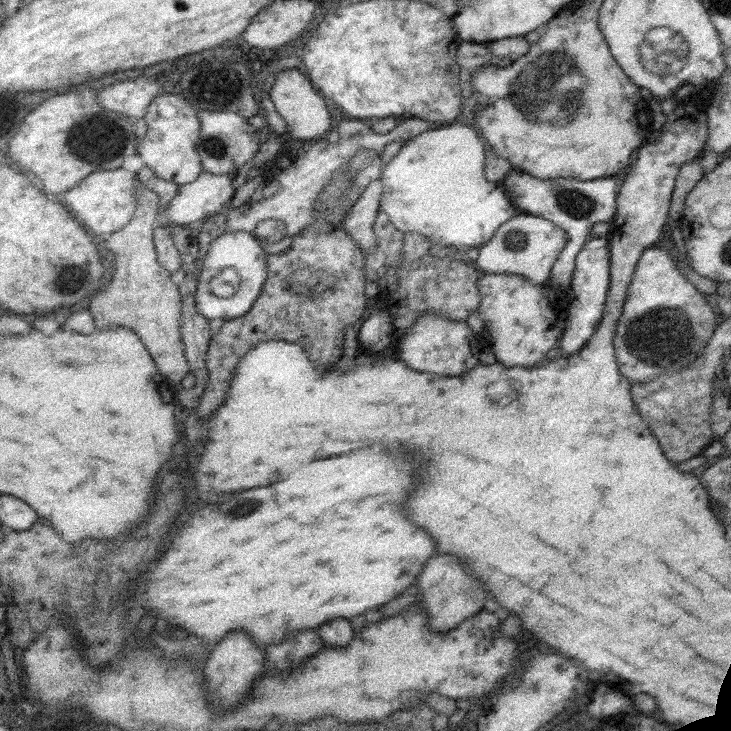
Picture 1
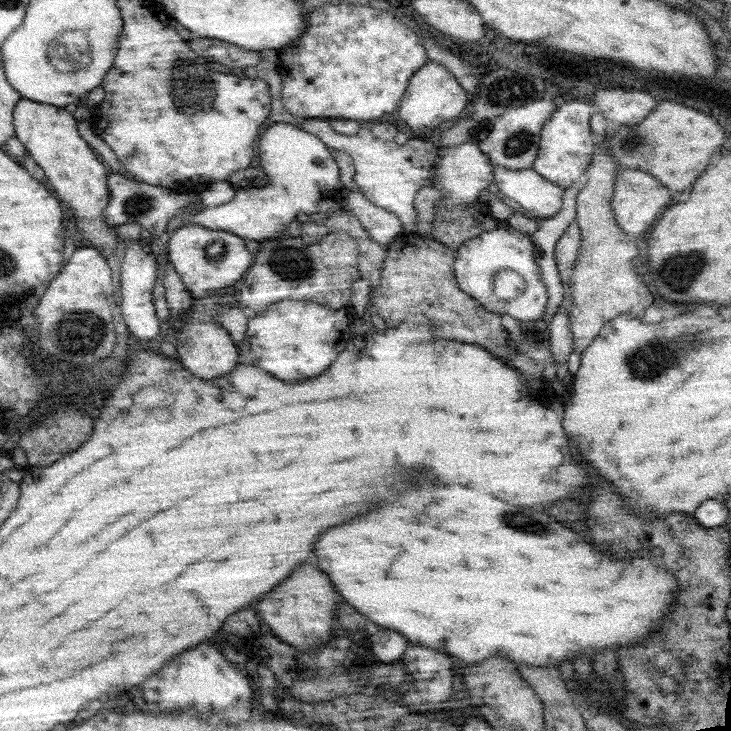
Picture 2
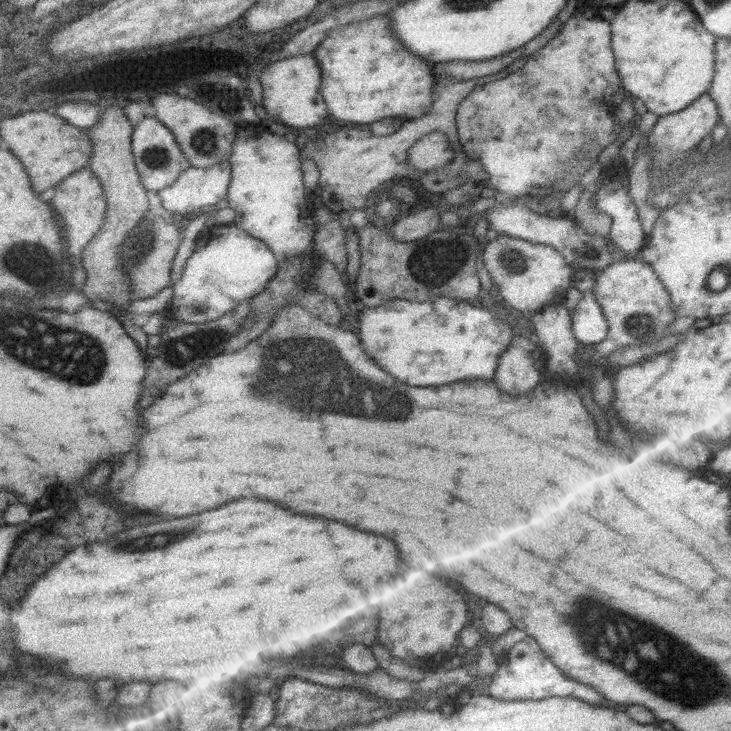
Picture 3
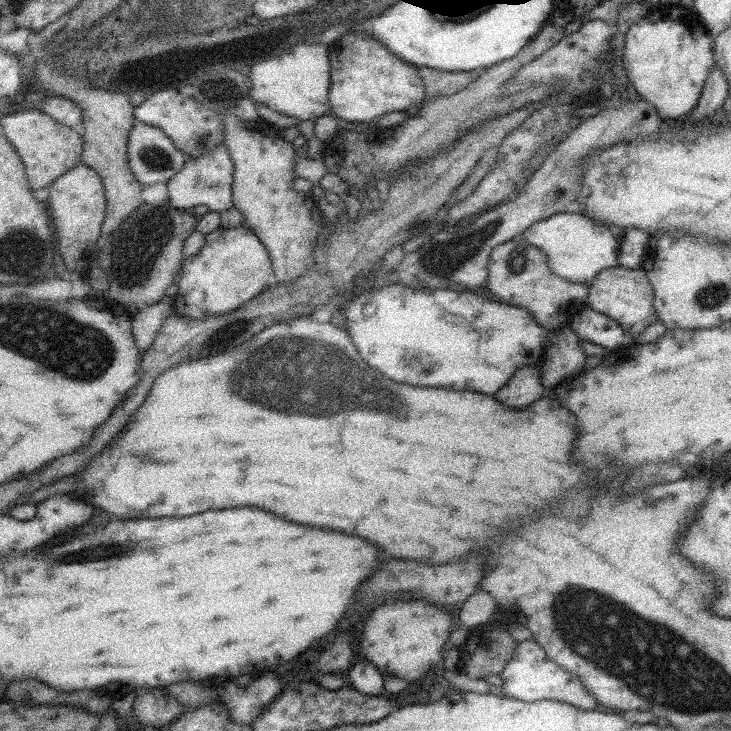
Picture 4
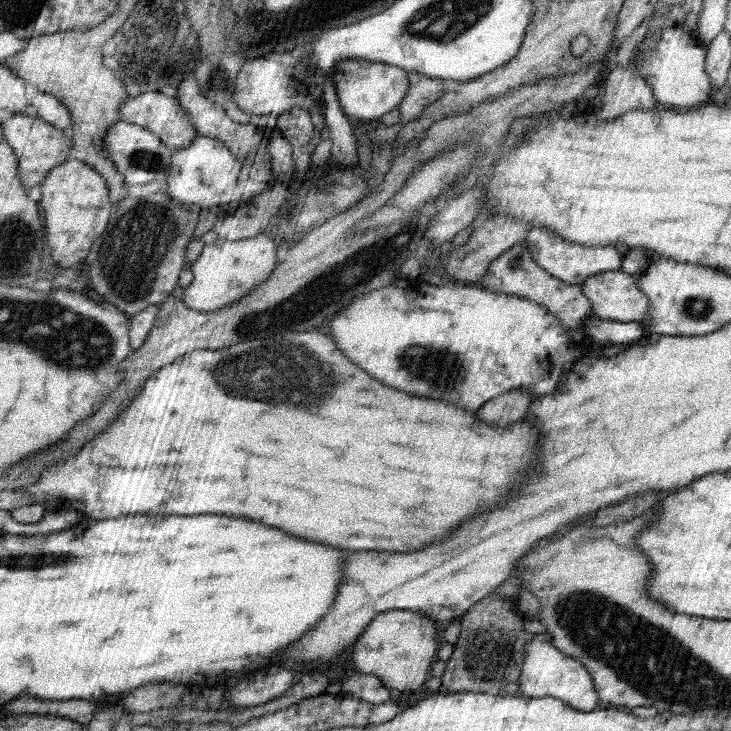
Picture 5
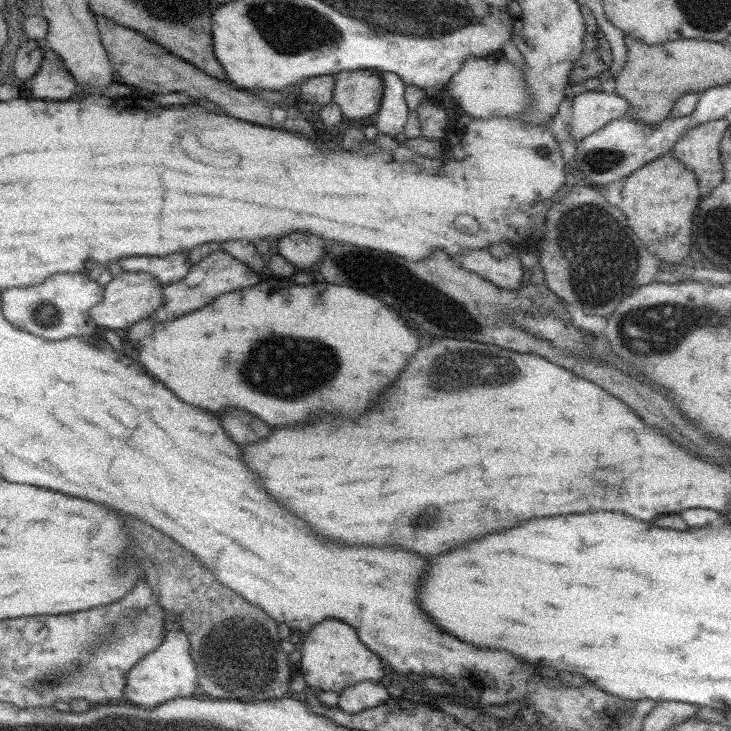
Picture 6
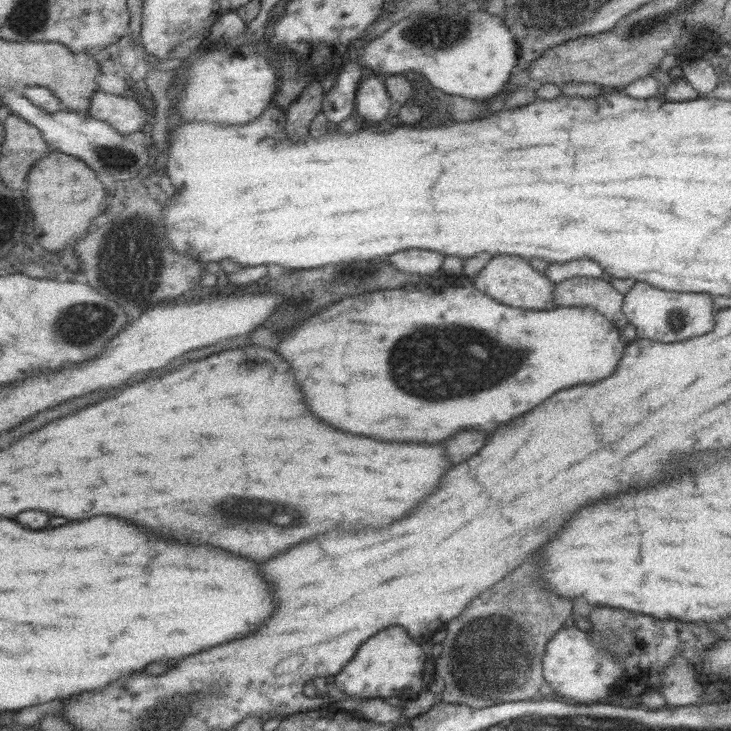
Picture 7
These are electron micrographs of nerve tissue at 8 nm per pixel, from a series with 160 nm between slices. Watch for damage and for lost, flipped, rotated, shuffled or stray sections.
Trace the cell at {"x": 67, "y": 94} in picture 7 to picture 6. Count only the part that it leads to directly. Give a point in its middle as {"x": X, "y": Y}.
{"x": 655, "y": 75}

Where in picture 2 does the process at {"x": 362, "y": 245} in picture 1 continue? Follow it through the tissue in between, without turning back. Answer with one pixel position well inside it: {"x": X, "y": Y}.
{"x": 385, "y": 228}

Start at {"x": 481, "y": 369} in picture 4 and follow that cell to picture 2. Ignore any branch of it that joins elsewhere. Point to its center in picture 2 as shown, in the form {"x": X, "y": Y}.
{"x": 297, "y": 339}

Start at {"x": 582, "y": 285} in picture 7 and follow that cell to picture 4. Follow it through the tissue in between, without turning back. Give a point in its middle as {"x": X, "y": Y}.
{"x": 625, "y": 295}

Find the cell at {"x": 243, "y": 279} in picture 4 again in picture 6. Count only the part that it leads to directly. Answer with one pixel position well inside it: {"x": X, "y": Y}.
{"x": 507, "y": 273}

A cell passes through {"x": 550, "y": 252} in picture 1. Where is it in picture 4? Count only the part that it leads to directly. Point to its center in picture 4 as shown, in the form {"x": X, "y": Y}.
{"x": 519, "y": 275}

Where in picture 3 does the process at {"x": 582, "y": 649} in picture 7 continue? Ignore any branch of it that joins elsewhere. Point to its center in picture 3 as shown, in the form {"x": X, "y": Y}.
{"x": 524, "y": 673}

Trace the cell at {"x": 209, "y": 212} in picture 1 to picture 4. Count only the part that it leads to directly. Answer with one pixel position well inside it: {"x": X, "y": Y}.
{"x": 208, "y": 181}

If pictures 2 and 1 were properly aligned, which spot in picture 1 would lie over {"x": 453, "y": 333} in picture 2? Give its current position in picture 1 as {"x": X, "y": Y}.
{"x": 277, "y": 333}

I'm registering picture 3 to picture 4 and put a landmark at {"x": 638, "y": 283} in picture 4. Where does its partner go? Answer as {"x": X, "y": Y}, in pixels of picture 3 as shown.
{"x": 634, "y": 285}

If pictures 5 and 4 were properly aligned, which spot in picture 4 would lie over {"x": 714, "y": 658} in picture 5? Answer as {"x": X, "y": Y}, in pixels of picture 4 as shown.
{"x": 714, "y": 658}

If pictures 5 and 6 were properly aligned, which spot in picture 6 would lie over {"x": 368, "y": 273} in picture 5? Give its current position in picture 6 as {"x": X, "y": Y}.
{"x": 362, "y": 273}

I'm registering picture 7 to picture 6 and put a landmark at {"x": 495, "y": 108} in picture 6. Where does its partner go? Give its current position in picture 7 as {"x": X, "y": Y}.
{"x": 235, "y": 108}

